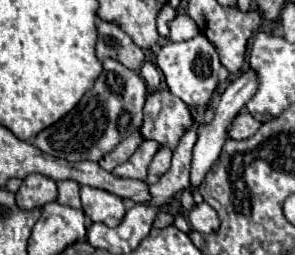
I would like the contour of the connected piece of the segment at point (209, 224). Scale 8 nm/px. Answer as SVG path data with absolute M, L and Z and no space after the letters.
M202 202L202 204L198 204L198 206L194 206L190 210L190 226L196 232L212 234L212 232L216 232L220 228L220 218L218 218L216 210L208 202Z

